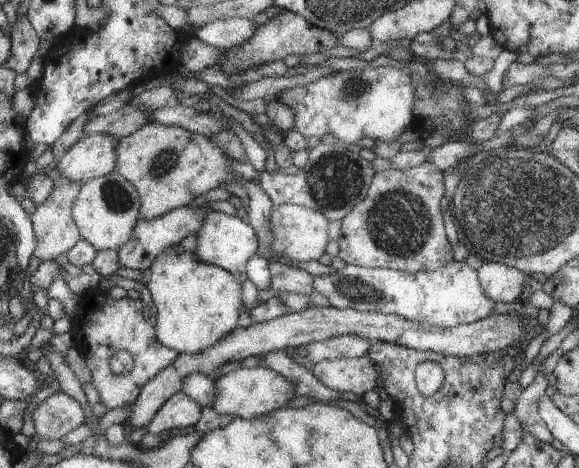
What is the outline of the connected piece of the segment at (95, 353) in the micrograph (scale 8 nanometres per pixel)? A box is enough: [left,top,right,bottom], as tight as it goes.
[72,290,178,410]

